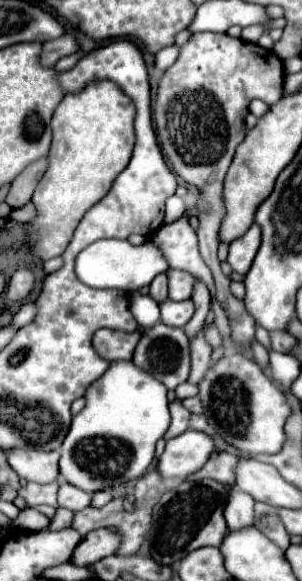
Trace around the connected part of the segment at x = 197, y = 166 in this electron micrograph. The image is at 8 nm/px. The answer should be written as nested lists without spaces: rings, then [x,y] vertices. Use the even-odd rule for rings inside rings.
[[[194,33],[188,43],[180,47],[176,63],[160,79],[156,101],[152,105],[152,123],[162,155],[168,159],[170,169],[198,191],[196,209],[200,213],[196,235],[200,255],[214,275],[218,301],[230,319],[232,337],[246,347],[254,339],[252,315],[246,311],[244,301],[232,295],[230,279],[222,273],[220,261],[216,259],[218,229],[224,217],[222,181],[236,147],[244,141],[248,105],[254,99],[268,105],[278,103],[284,97],[282,83],[284,67],[274,51],[256,43],[244,43],[242,39],[234,39],[226,33]]]

